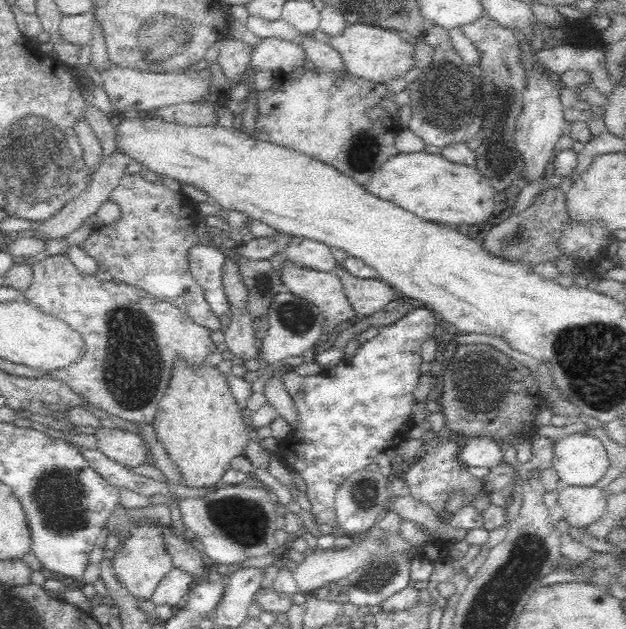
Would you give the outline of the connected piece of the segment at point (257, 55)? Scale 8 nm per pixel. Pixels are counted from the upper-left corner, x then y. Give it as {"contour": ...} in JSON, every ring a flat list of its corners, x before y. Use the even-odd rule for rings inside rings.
{"contour":[[263,37,252,45,249,62,249,73,255,75,259,71,271,70,275,74,280,71,304,67,307,57,297,44,277,37]]}

